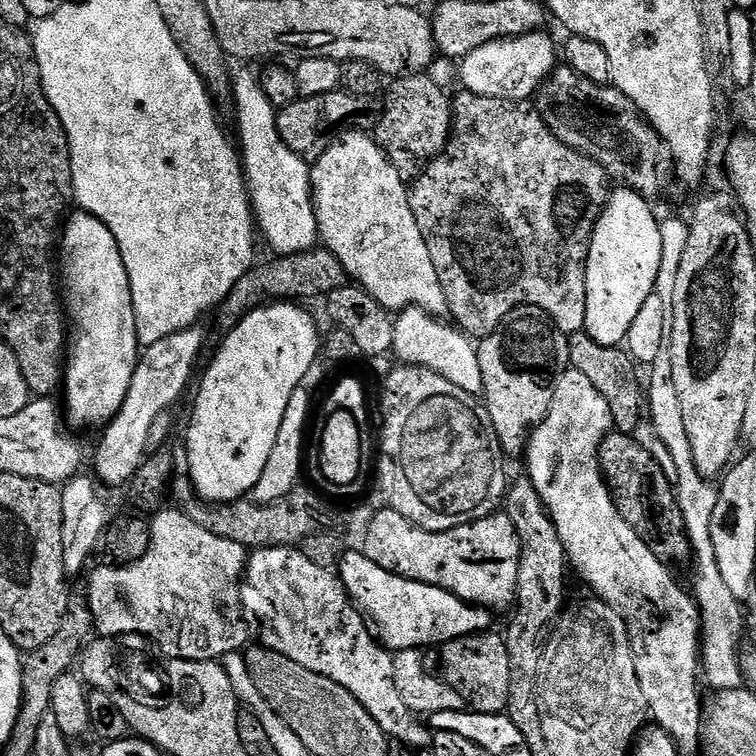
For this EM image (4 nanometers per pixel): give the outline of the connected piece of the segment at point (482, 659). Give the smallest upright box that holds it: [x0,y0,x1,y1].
[438,630,510,714]

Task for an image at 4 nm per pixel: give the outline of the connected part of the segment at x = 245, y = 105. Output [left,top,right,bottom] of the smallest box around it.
[234,75,320,256]

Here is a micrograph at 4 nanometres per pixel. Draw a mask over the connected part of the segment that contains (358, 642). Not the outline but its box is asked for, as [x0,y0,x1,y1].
[241,546,434,748]

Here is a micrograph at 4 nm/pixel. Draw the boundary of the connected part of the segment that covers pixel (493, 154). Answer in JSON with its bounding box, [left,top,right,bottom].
[410,90,610,338]

